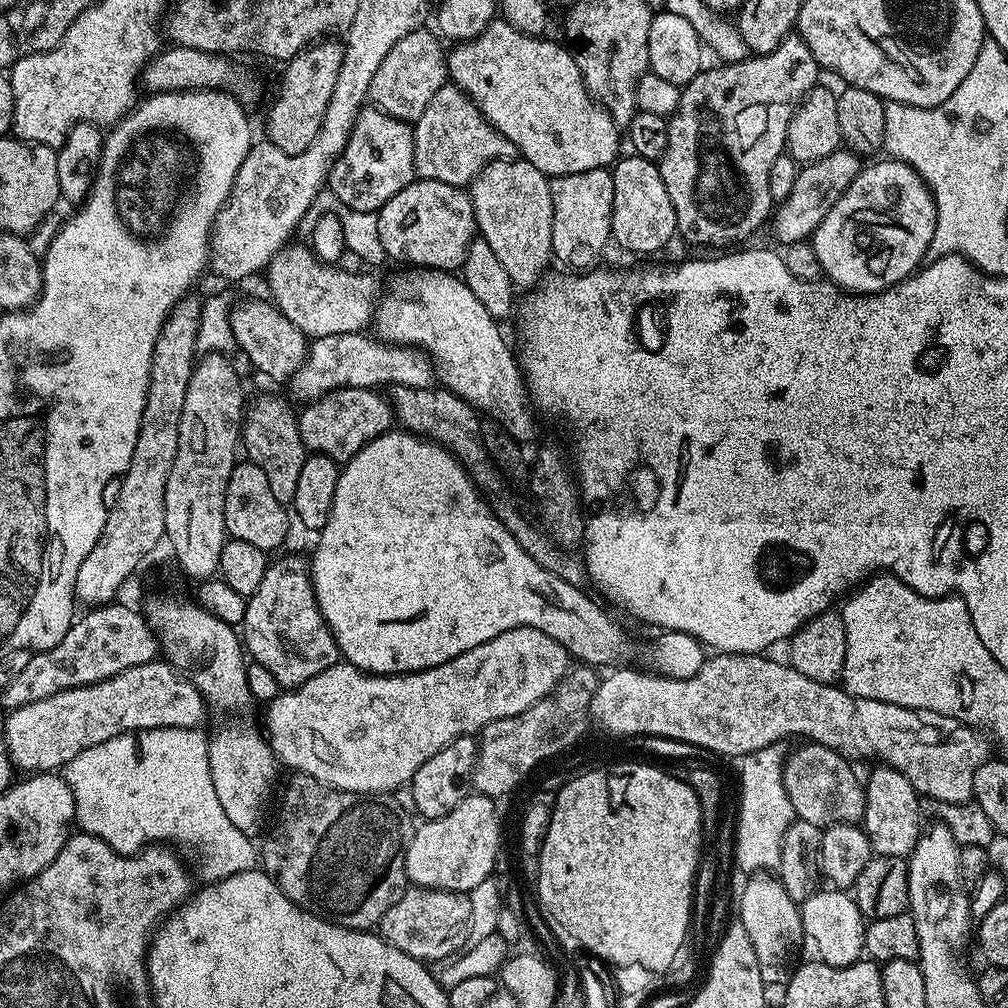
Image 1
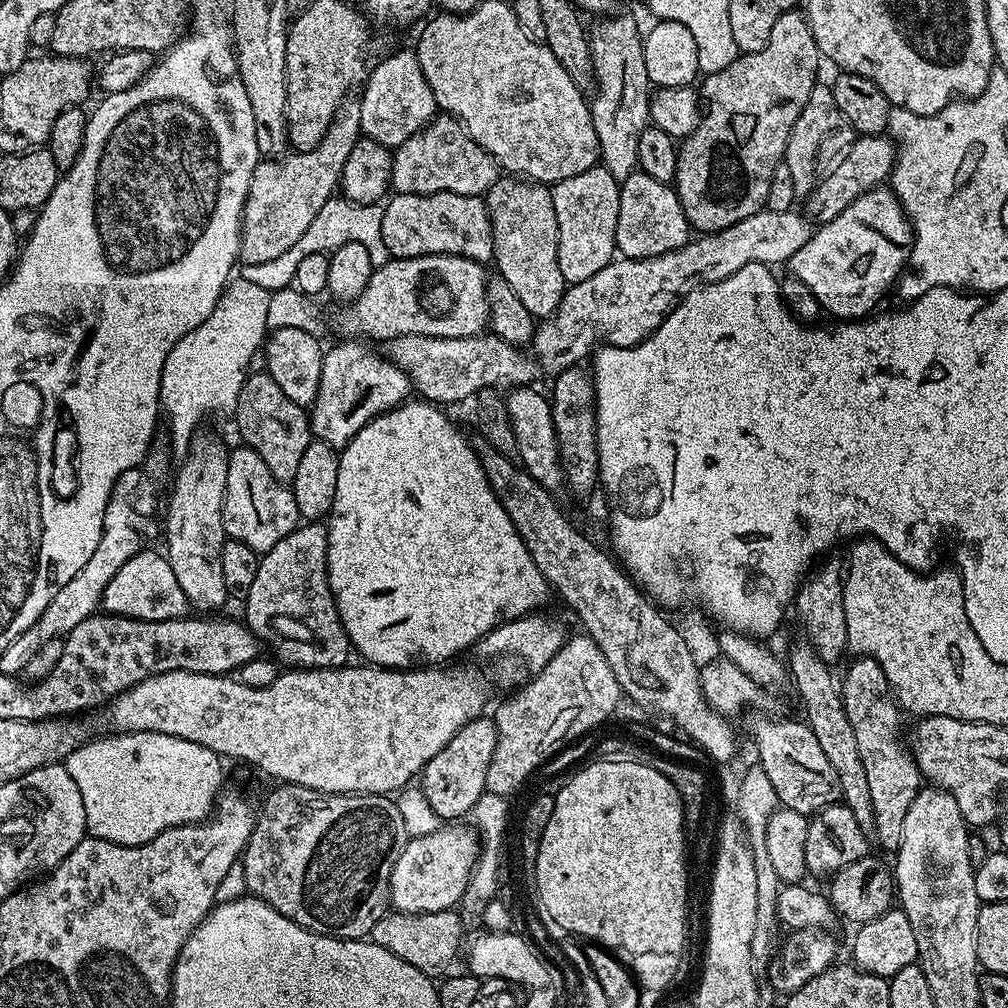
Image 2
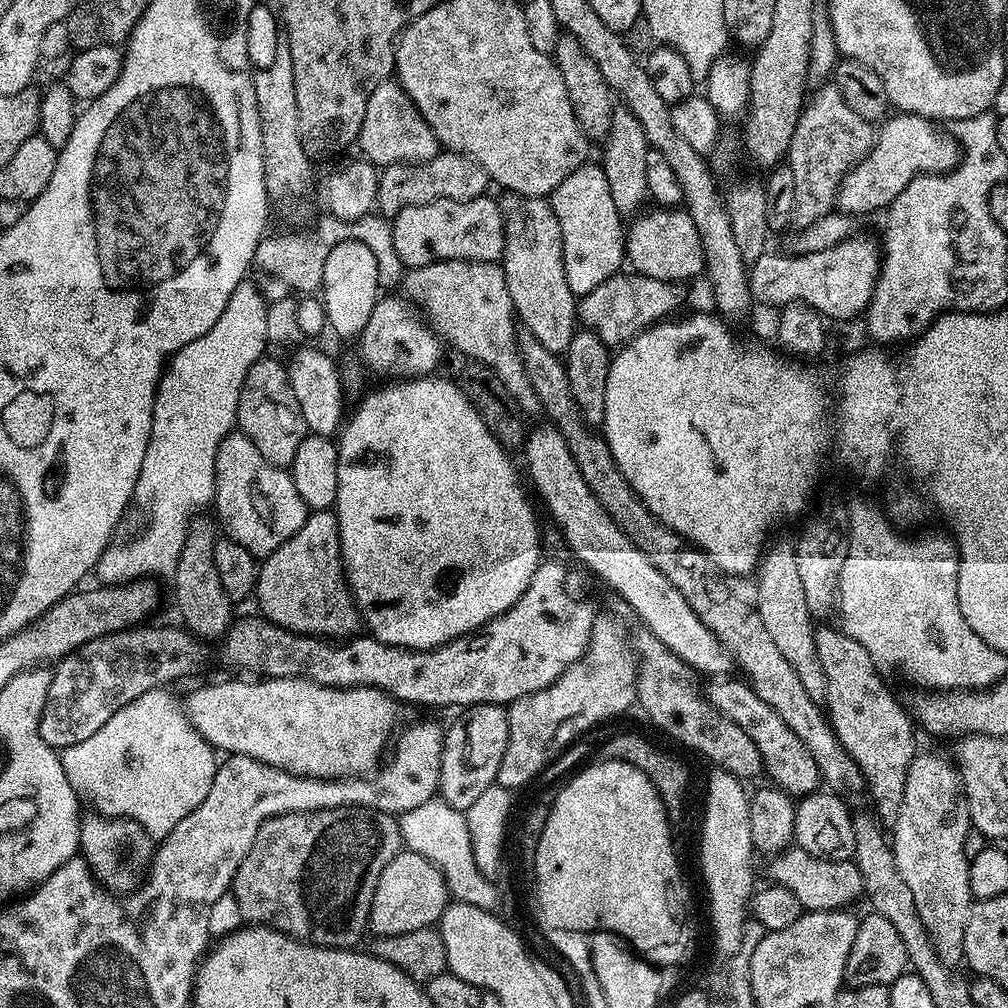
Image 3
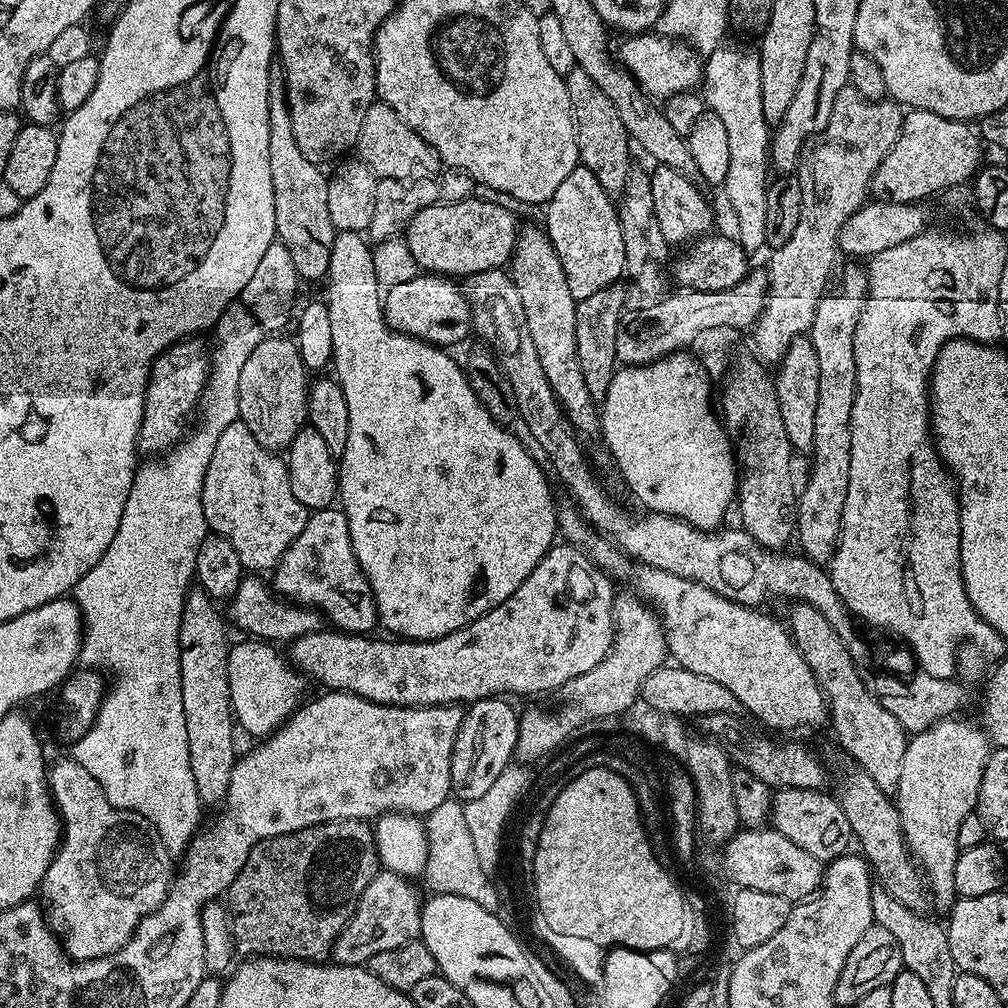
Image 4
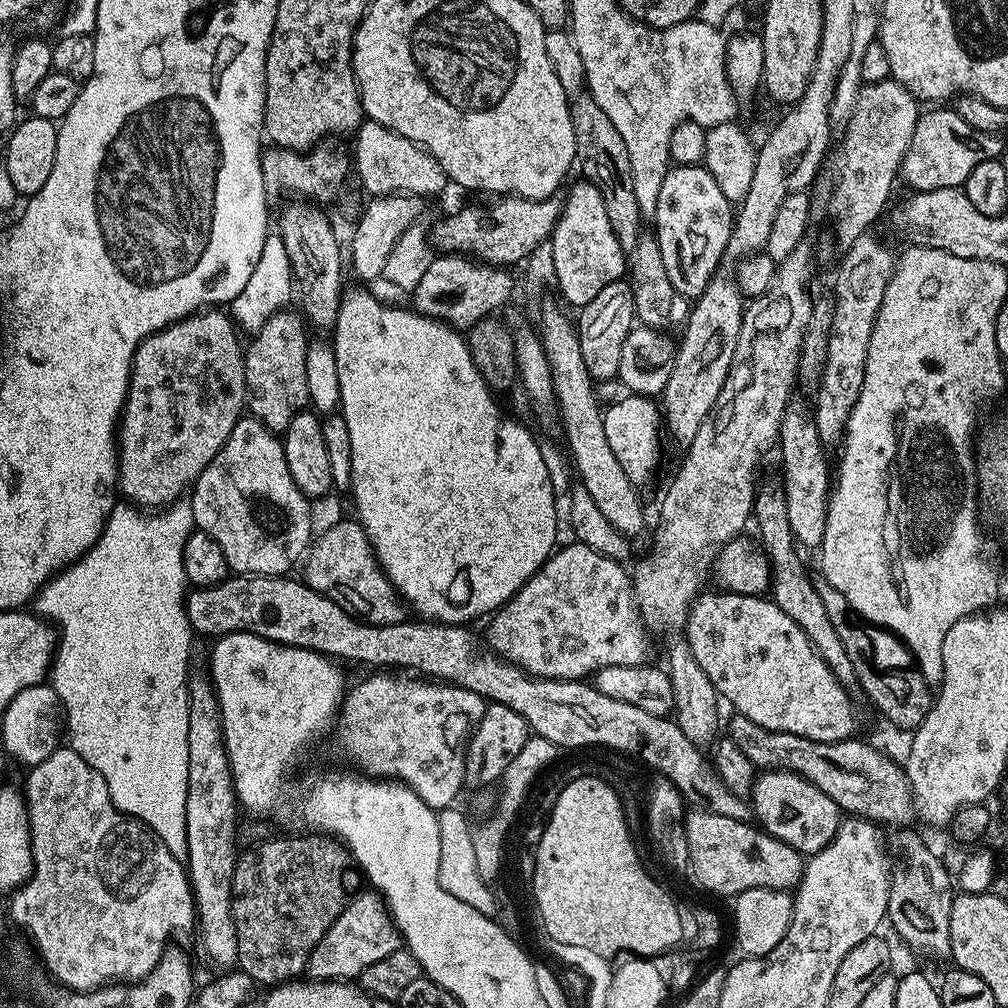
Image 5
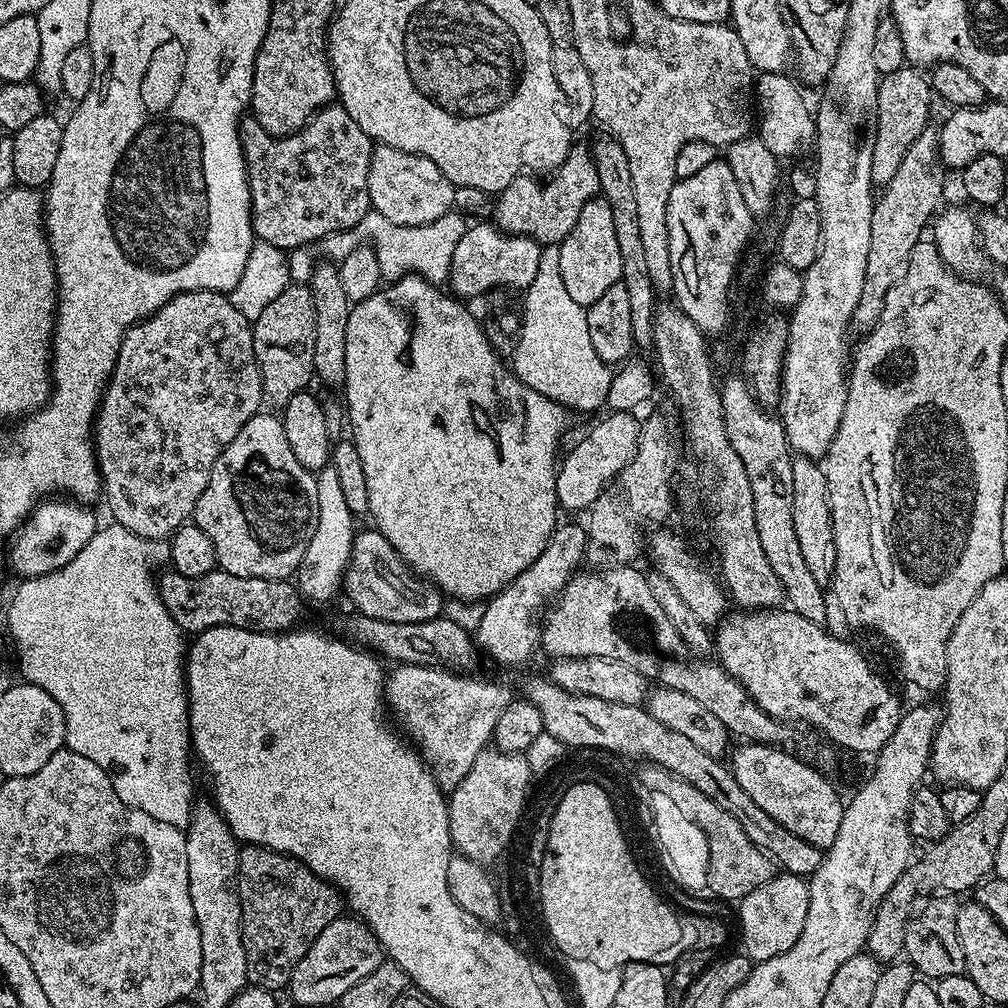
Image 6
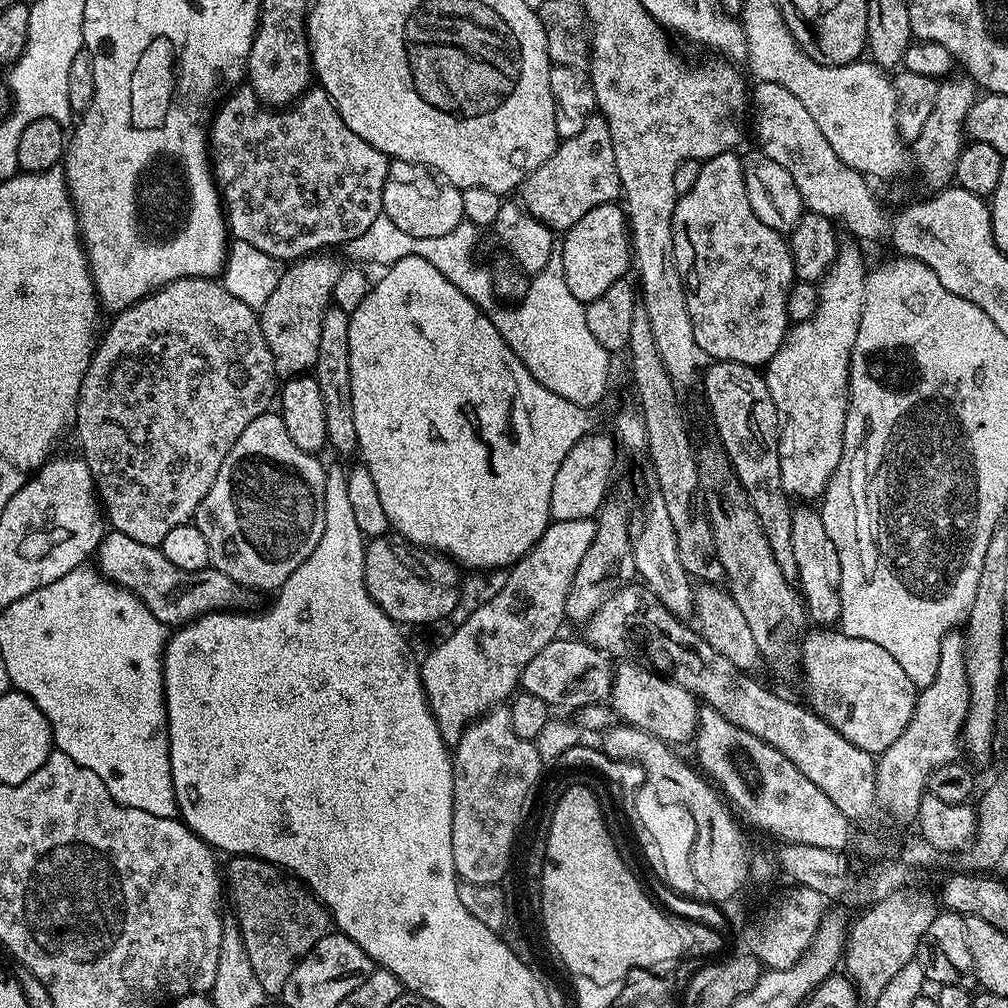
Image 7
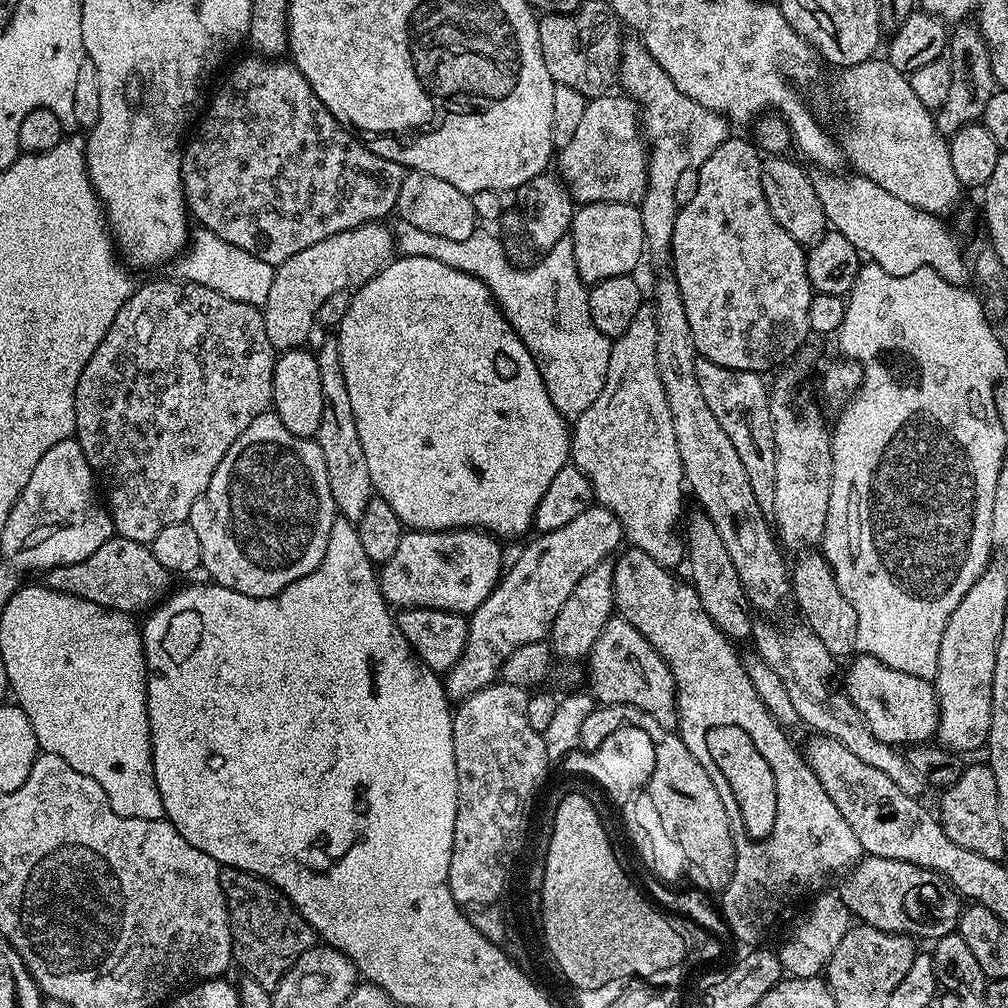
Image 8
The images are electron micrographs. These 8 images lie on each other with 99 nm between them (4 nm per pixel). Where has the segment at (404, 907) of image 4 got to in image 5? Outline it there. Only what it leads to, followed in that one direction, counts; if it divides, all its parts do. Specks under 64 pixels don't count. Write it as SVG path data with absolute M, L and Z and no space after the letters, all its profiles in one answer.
M364 890L353 896L342 914L338 914L334 926L322 934L322 942L318 942L310 954L306 972L313 980L352 982L362 974L362 970L366 970L366 966L401 951L401 948L400 931L392 920L383 895L375 890Z

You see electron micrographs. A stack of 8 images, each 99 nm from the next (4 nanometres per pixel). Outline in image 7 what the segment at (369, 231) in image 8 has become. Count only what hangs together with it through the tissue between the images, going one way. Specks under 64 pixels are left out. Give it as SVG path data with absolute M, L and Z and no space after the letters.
M313 254L289 263L278 286L274 286L274 294L270 294L258 310L266 346L270 346L274 366L281 377L291 378L307 373L318 358L322 318L332 304L334 282L338 282L342 271L342 264L328 255L332 254Z

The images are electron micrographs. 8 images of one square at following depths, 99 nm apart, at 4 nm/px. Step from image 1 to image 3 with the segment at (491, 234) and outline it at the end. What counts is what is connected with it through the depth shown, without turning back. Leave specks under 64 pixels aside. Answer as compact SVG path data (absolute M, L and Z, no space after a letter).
M516 196L507 205L503 205L504 214L504 255L502 267L506 286L510 290L512 309L516 311L519 323L546 350L557 354L567 353L573 334L578 330L578 298L570 290L566 282L564 255L562 254L562 230L558 226L558 218L554 218L554 210L547 199L534 196Z

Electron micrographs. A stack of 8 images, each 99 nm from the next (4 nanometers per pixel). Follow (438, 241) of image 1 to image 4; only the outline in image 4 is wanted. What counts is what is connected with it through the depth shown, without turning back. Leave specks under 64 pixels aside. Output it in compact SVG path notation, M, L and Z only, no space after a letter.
M469 198L459 200L453 204L435 204L426 206L410 218L408 227L404 229L402 238L406 246L410 246L410 254L414 254L417 269L428 274L446 276L449 278L467 278L495 268L504 268L512 259L512 252L516 249L516 234L518 223L516 216L508 208L495 204L492 200L476 200Z

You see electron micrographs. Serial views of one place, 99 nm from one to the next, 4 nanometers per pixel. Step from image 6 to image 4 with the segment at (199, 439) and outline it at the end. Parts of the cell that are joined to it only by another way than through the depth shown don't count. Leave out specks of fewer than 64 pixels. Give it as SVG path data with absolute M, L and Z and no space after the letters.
M203 339L179 340L162 354L158 354L152 363L144 395L140 433L136 436L136 446L141 453L160 454L171 448L181 439L180 427L183 426L184 419L197 411L210 371L210 348L200 340Z

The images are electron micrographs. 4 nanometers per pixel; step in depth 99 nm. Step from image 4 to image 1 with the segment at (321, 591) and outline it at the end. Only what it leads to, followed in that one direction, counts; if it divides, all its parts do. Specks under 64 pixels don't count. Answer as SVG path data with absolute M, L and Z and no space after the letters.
M284 556L269 563L258 590L247 597L242 643L247 655L266 666L284 690L296 688L314 678L314 674L322 674L322 670L341 663L340 648L322 618L305 557L303 560L300 556Z

